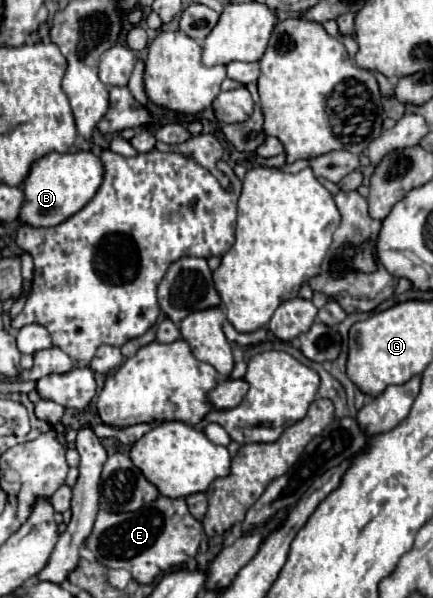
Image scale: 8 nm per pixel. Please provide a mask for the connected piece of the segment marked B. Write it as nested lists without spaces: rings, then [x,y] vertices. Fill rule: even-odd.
[[[51,152],[39,158],[31,166],[27,180],[23,180],[25,202],[19,212],[19,220],[35,228],[57,226],[75,212],[79,212],[95,196],[101,182],[103,182],[103,166],[93,152],[75,152],[75,154]]]

